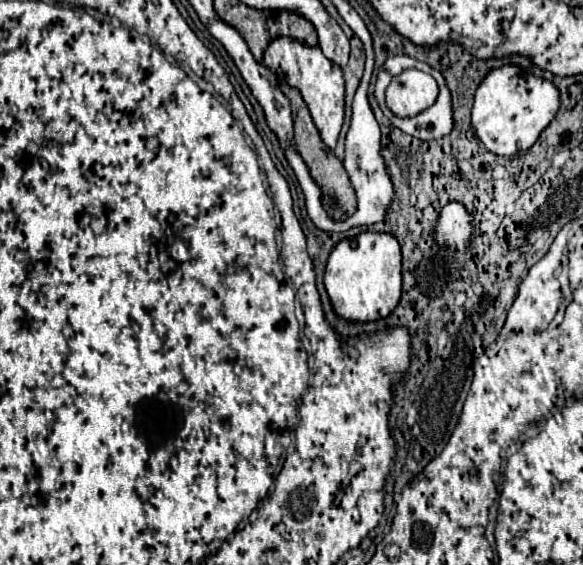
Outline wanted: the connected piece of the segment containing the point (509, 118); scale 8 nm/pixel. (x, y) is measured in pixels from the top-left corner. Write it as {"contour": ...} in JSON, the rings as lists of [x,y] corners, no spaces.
{"contour":[[[514,64],[492,68],[476,88],[472,106],[472,126],[482,146],[498,156],[520,156],[550,124],[560,108],[560,92],[552,80],[520,72]]]}

